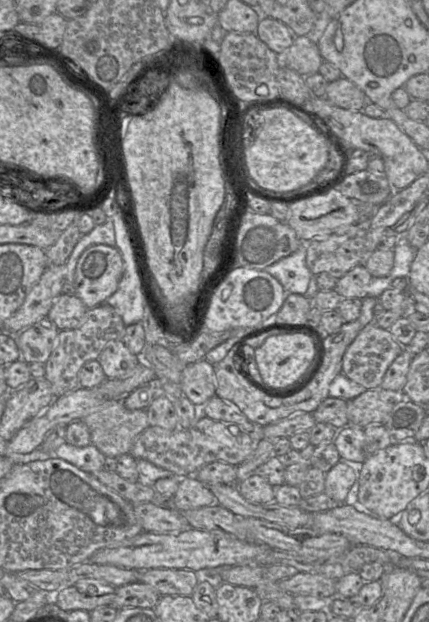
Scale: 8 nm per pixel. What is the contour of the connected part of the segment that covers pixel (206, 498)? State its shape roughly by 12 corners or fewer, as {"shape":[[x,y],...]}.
{"shape":[[195,475],[181,478],[171,499],[180,513],[211,506],[216,497]]}

